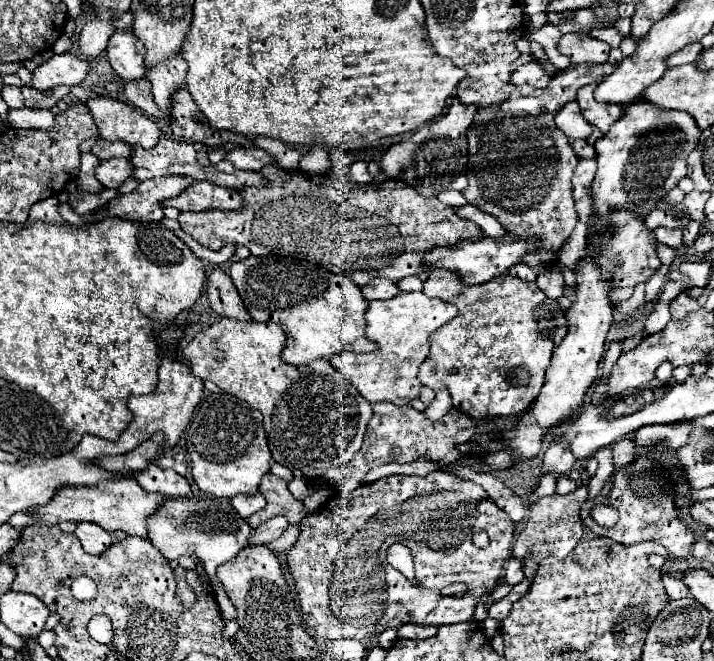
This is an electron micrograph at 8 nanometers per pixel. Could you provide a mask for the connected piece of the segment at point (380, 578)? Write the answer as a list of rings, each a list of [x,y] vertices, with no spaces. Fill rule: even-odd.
[[[435,471],[427,477],[417,475],[389,475],[385,479],[359,485],[353,493],[341,493],[323,507],[303,519],[303,529],[297,543],[287,551],[287,565],[291,569],[301,615],[307,629],[321,639],[377,639],[385,629],[399,629],[403,623],[419,625],[453,625],[469,621],[475,613],[477,601],[491,593],[503,575],[503,565],[511,557],[515,541],[515,523],[501,511],[481,485],[465,481],[447,471]],[[477,529],[487,531],[491,543],[487,549],[475,549],[471,537]],[[403,543],[411,549],[417,563],[417,581],[423,589],[415,589],[387,559],[387,547]],[[465,583],[467,593],[461,597],[441,595],[443,587]]]

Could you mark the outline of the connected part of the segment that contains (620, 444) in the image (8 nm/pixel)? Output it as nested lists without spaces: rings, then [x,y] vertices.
[[[625,439],[625,441],[617,441],[617,445],[613,445],[613,467],[615,469],[623,469],[627,467],[635,457],[635,449],[633,449],[633,441]]]

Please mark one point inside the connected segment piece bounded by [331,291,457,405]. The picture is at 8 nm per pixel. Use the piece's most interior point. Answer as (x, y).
(402, 326)

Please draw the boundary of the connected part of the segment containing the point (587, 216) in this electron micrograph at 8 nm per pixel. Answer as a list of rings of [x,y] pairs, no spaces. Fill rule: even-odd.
[[[579,159],[577,169],[573,173],[573,199],[575,199],[575,209],[579,219],[589,225],[591,219],[591,193],[589,193],[589,185],[595,177],[595,169],[597,169],[597,159]]]

